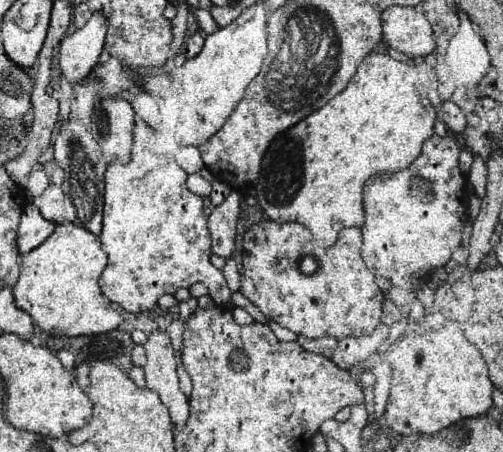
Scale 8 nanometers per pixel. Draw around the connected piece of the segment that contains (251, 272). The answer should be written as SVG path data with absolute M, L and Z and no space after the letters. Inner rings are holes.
M265 218L245 234L245 242L251 244L243 244L243 280L239 292L247 296L253 304L257 304L269 320L289 328L293 334L301 334L307 338L333 336L337 340L345 336L369 334L381 322L381 304L385 294L375 282L375 270L371 262L365 262L361 258L363 232L359 226L343 228L339 240L331 248L317 248L311 242L311 234L307 232L307 228L299 222L275 222L271 218ZM307 254L315 256L319 262L319 270L309 276L299 272L299 262Z

